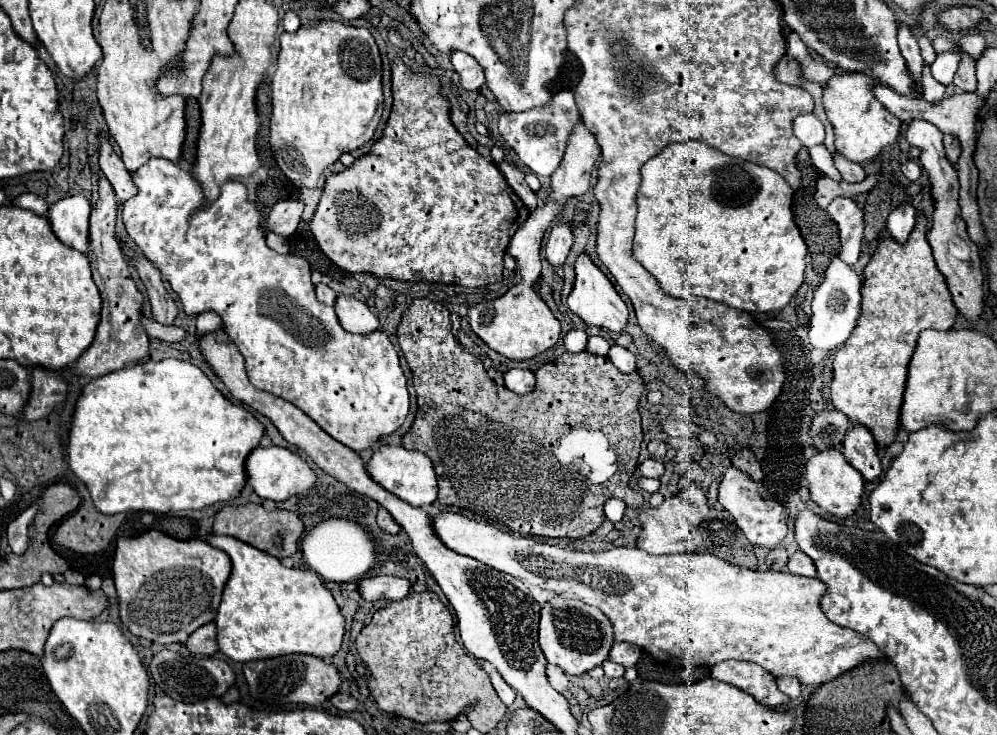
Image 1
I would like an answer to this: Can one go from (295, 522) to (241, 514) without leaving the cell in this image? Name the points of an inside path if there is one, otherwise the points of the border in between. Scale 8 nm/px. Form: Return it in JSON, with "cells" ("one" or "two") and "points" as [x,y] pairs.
{"cells":"one","points":[[278,526]]}

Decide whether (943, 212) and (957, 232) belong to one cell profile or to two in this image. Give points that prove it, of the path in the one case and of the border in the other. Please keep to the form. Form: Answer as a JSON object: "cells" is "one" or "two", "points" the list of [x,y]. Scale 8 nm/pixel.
{"cells":"one","points":[[945,225]]}

